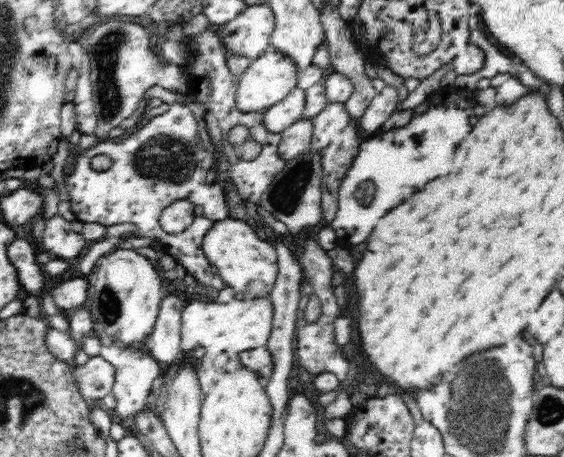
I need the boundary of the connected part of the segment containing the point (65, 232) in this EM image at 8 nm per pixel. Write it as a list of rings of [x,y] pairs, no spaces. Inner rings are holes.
[[[57,214],[48,219],[45,225],[42,244],[50,257],[70,261],[73,257],[81,257],[81,249],[89,245],[80,233],[73,231],[71,223]]]

